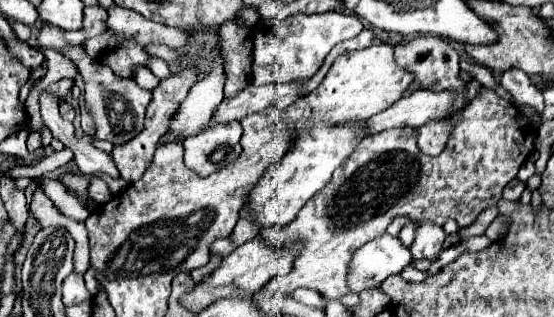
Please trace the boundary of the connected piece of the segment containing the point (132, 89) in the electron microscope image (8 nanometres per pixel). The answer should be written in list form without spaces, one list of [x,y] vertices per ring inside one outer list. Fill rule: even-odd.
[[[44,26],[40,30],[38,36],[42,46],[54,48],[58,52],[62,52],[66,58],[74,60],[74,64],[78,66],[80,76],[84,78],[84,94],[86,94],[86,108],[96,124],[96,138],[98,140],[108,140],[114,146],[130,142],[132,138],[136,138],[136,134],[140,134],[140,130],[144,130],[144,118],[146,118],[146,108],[152,100],[152,94],[148,90],[142,90],[134,80],[122,80],[116,78],[112,74],[112,70],[108,70],[108,66],[98,64],[94,58],[90,58],[84,48],[80,46],[68,46],[64,42],[64,30],[52,28],[52,26]]]

